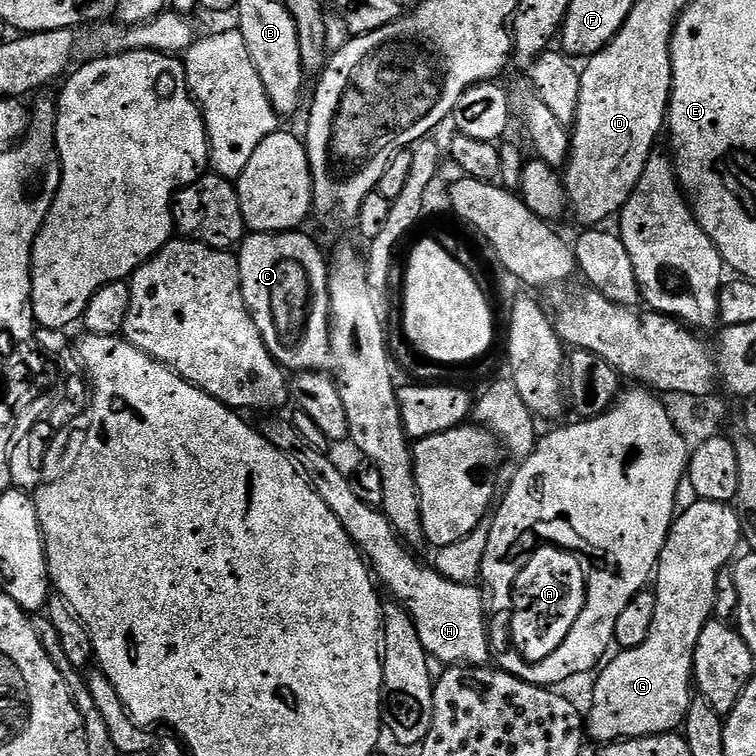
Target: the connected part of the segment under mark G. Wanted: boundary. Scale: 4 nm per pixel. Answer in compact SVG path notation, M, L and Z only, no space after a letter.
M696 500L672 521L666 546L662 546L660 561L656 563L654 573L656 605L654 622L650 622L650 634L646 634L646 642L642 642L640 648L617 651L617 656L613 655L599 669L600 677L597 678L596 689L592 692L592 709L586 712L586 732L591 739L593 736L597 740L597 745L612 744L616 740L657 736L663 732L676 732L683 725L694 699L692 655L696 649L698 634L702 634L709 620L713 619L712 607L716 601L718 574L733 563L737 555L736 547L741 547L741 544L740 519L732 504Z

